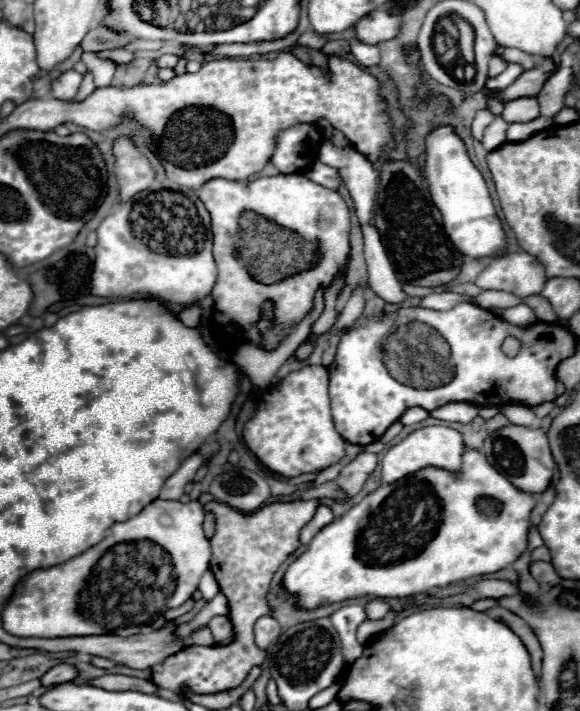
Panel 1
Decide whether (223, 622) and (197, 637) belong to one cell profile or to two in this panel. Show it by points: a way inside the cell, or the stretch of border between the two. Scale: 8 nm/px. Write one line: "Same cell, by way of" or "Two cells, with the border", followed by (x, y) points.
Two cells, with the border (207, 625), (209, 627), (209, 630), (211, 630), (212, 639), (214, 639), (214, 644)

